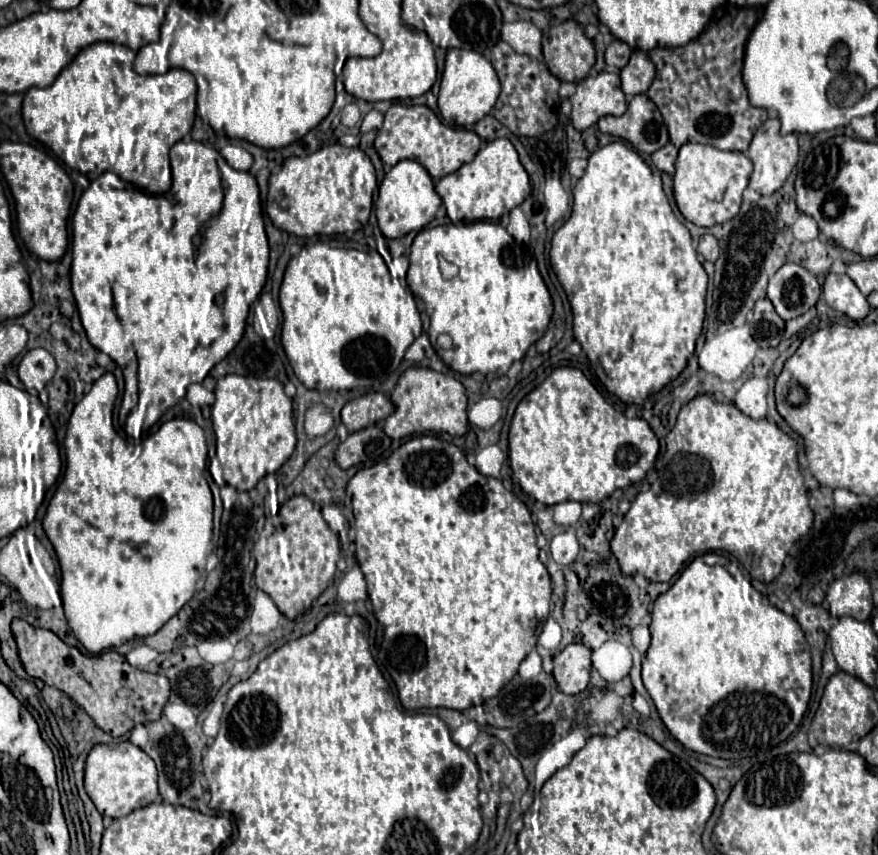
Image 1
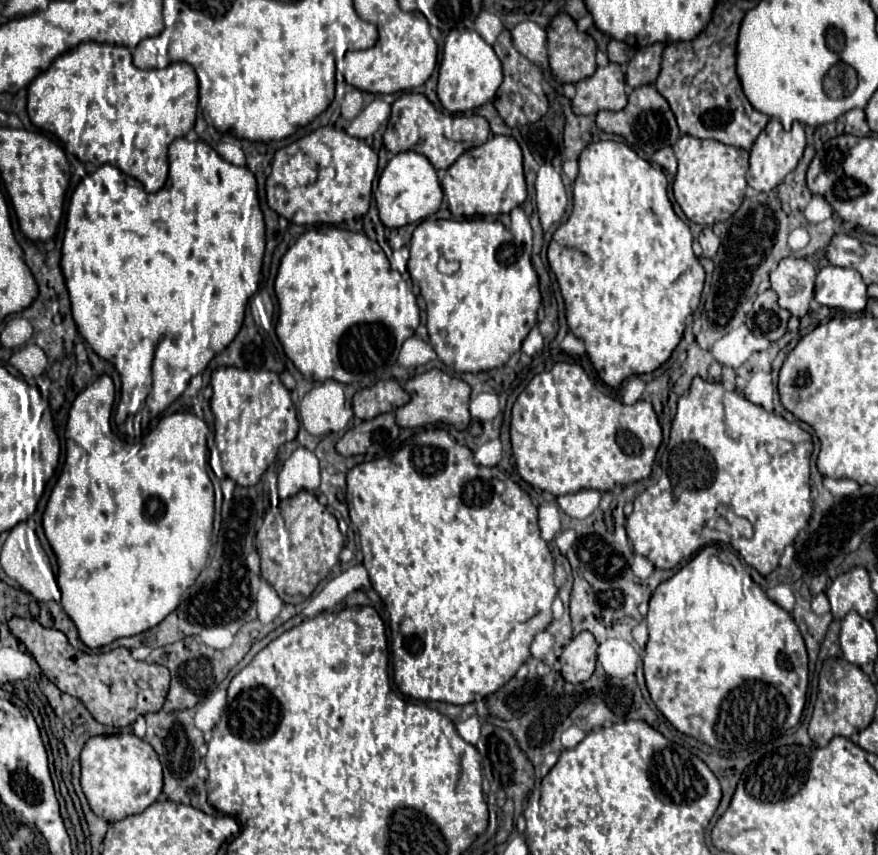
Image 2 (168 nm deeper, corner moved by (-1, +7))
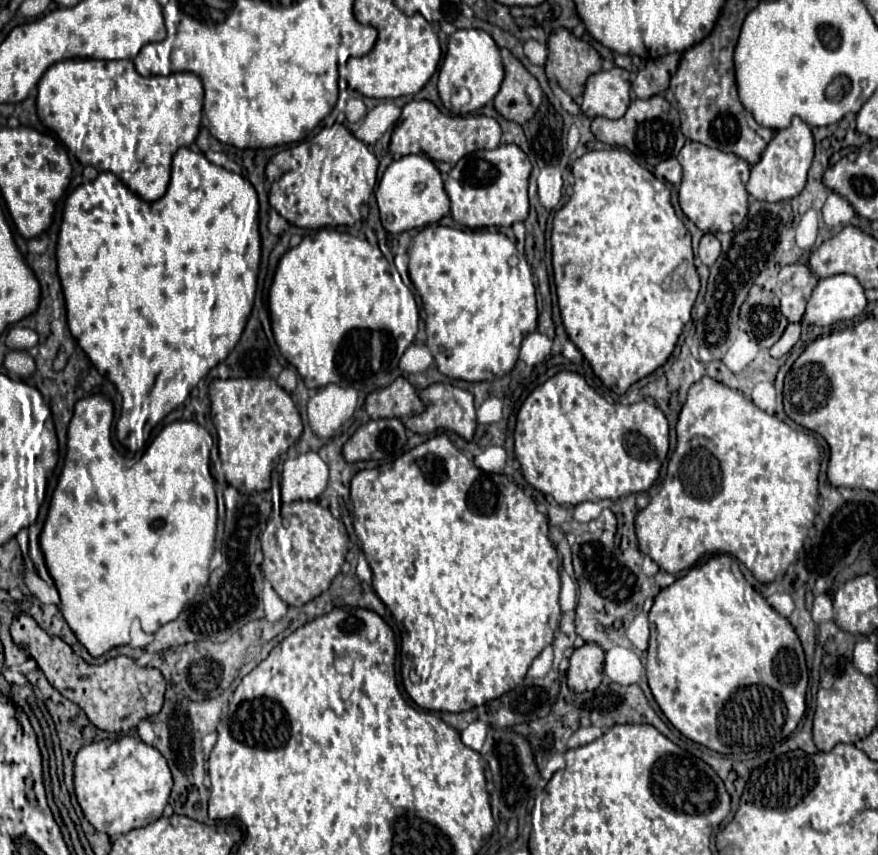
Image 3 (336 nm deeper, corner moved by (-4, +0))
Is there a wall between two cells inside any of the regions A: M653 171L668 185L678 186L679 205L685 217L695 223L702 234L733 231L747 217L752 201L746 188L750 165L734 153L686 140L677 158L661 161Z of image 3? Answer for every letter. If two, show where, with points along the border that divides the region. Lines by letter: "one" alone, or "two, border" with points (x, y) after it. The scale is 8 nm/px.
A: two, border (677, 158), (676, 160), (681, 167), (679, 186)

